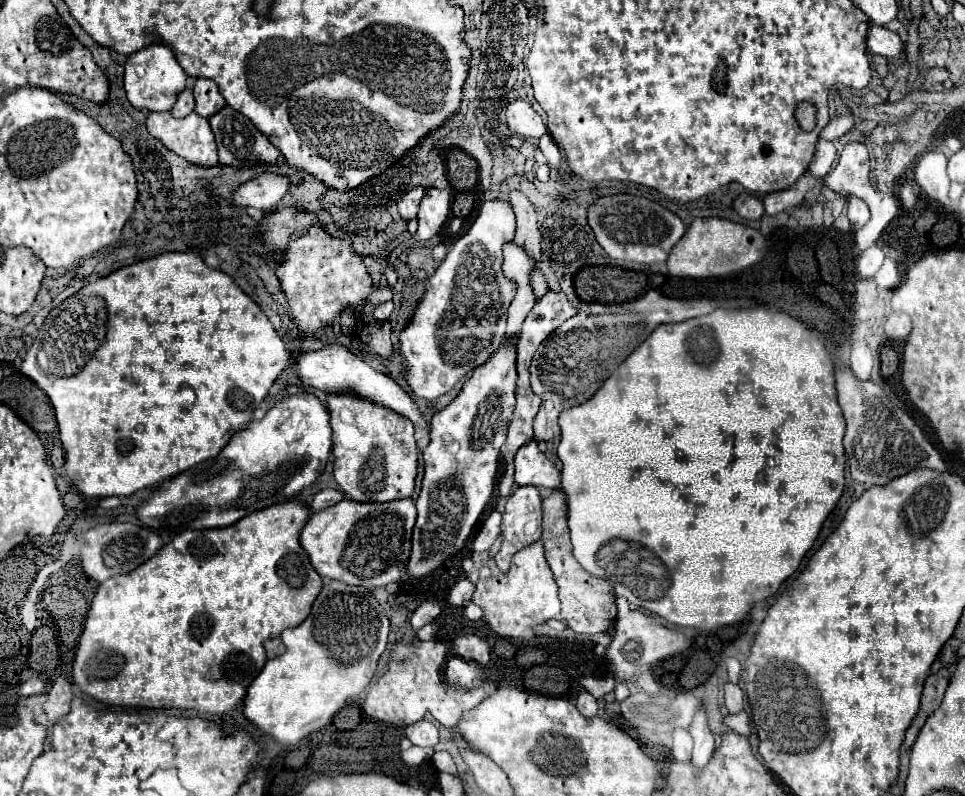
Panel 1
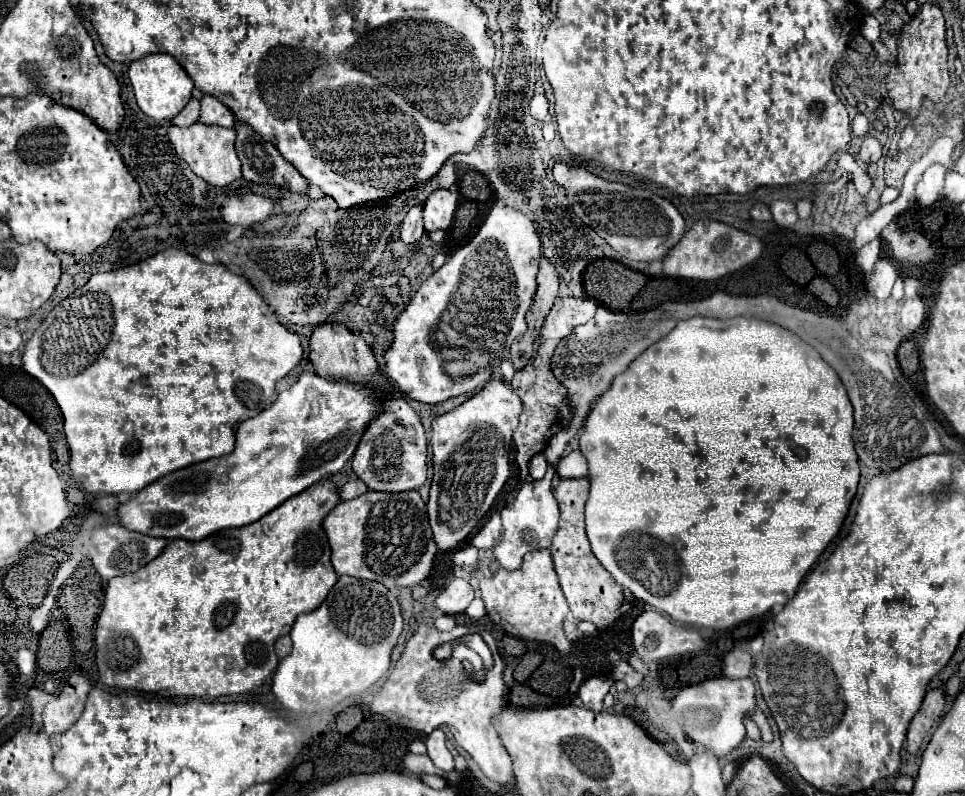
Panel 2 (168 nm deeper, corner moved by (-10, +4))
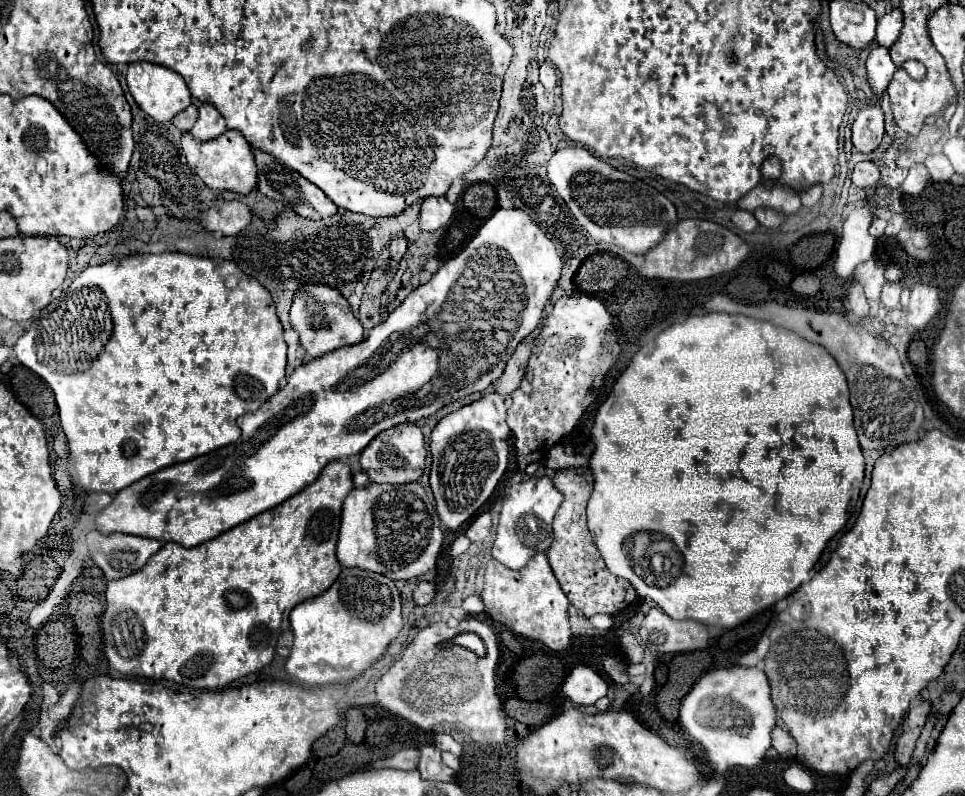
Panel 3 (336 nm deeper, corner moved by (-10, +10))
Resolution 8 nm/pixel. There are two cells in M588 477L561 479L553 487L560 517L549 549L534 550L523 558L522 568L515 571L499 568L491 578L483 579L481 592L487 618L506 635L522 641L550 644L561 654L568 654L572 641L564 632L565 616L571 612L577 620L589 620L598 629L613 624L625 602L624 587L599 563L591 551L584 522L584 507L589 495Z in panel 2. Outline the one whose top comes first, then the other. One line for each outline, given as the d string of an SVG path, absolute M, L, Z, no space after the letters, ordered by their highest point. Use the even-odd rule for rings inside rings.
M588 477L561 479L553 487L553 495L558 502L560 517L558 527L552 539L550 550L559 585L571 612L577 620L589 620L598 629L604 629L613 624L619 616L619 608L625 602L624 587L614 580L610 572L599 563L591 551L590 542L584 522L584 507L589 495L590 483Z
M550 550L527 553L522 568L515 571L499 568L491 578L482 580L481 592L487 608L487 618L489 620L491 617L495 628L522 641L550 644L561 654L570 652L572 641L564 632L563 621L569 614L569 604L561 591Z

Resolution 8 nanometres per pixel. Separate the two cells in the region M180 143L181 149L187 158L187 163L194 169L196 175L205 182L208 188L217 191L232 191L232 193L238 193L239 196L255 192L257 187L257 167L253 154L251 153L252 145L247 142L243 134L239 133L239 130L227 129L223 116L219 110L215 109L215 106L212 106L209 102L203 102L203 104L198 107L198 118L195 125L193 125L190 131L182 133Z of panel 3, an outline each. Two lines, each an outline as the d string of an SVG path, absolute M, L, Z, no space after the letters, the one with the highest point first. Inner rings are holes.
M203 102L198 107L198 118L190 130L192 138L200 142L211 141L221 136L225 130L227 130L226 122L219 110L209 102Z
M227 129L218 138L205 142L196 141L195 138L192 138L191 131L185 131L182 133L180 143L187 158L187 163L208 188L217 191L232 191L232 193L238 193L239 196L255 192L257 167L251 153L252 145L247 142L243 134L239 133L239 130Z

